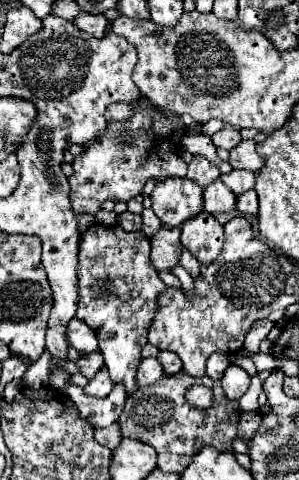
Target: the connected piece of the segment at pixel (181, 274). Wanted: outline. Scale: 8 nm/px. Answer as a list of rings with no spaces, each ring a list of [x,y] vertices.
[[[180,264],[176,266],[176,268],[172,268],[172,274],[174,276],[178,276],[178,280],[180,280],[180,284],[182,284],[182,288],[188,292],[188,294],[192,294],[192,276],[186,272],[186,268],[182,268]]]

